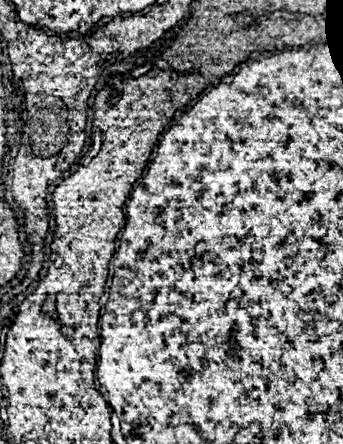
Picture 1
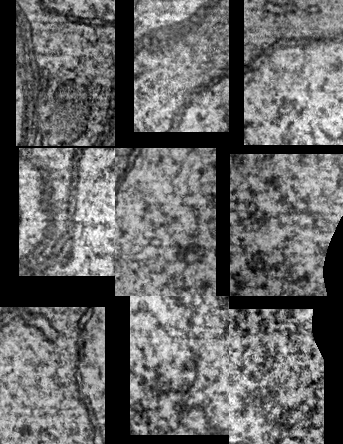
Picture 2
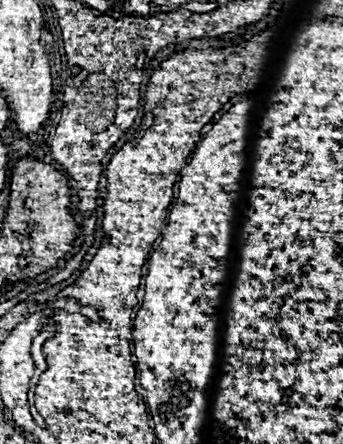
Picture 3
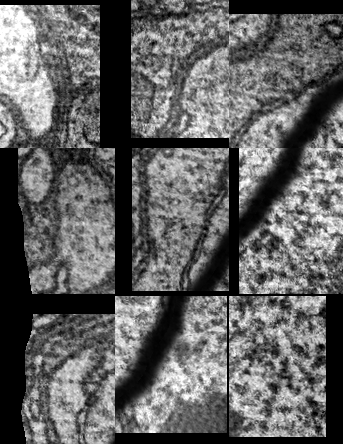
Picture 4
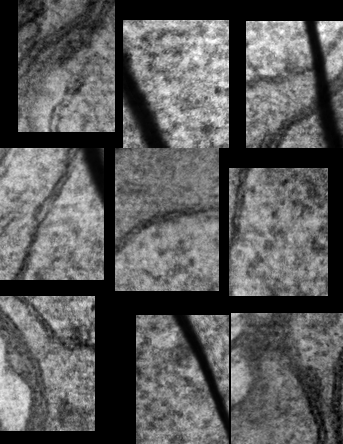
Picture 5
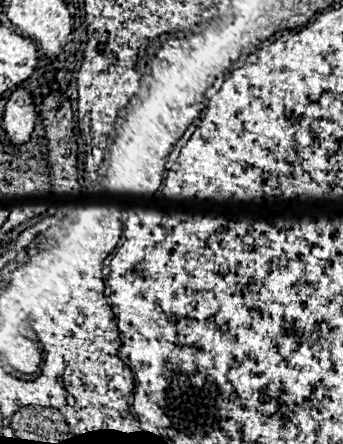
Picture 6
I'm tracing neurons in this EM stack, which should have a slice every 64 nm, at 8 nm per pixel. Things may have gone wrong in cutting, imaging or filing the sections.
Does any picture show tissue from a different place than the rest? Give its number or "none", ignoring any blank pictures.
none

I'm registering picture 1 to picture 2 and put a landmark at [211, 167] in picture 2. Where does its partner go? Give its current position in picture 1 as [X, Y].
[223, 172]

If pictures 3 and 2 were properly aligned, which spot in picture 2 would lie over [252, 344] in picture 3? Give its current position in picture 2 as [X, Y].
[234, 373]

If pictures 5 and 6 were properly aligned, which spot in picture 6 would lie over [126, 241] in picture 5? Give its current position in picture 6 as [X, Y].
[310, 21]

